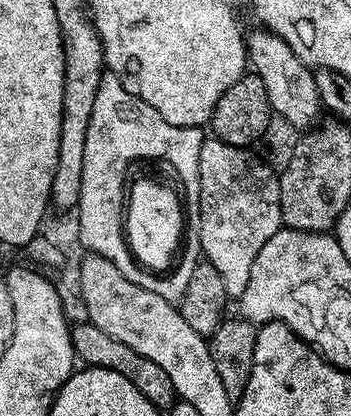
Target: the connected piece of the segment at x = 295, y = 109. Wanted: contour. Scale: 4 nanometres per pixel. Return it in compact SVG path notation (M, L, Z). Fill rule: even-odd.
M257 27L254 30L254 33L248 34L247 37L247 61L250 66L253 64L252 72L263 79L264 90L267 91L267 98L270 99L272 112L278 118L281 116L287 124L294 125L299 129L298 131L305 131L316 126L322 116L323 106L319 99L319 91L315 87L313 69L305 65L303 59L299 59L299 55L295 55L295 51L291 51L291 47L287 47L287 43L283 43L283 39L279 39L279 35L269 32L264 27Z

